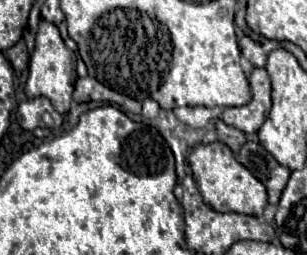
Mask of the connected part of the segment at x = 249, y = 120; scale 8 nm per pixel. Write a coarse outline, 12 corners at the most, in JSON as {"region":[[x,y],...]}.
{"region":[[263,68],[249,78],[251,102],[225,108],[221,120],[257,132],[271,110],[271,82]]}

